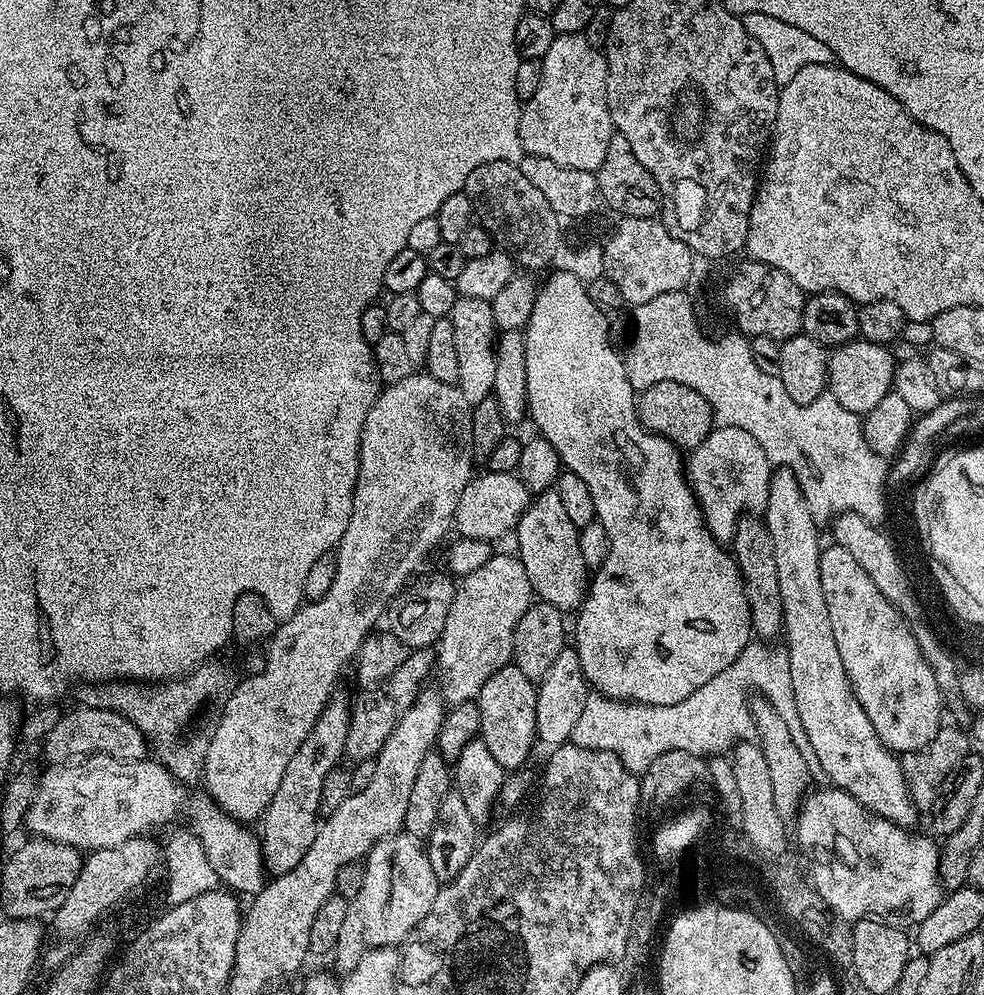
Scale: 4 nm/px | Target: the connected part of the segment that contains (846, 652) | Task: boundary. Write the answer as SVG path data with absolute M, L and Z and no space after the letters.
M841 544L829 545L820 553L822 594L826 594L834 642L838 642L838 654L854 694L888 749L897 754L918 750L938 734L940 715L946 712L934 670L930 670L914 638L912 625L880 593L870 574L858 564L858 558Z

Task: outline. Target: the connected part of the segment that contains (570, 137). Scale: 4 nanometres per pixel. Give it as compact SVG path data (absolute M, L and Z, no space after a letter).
M561 32L542 52L542 82L520 110L520 146L528 156L542 156L559 164L597 173L606 158L606 146L614 135L612 111L608 105L608 60L597 45L579 32Z

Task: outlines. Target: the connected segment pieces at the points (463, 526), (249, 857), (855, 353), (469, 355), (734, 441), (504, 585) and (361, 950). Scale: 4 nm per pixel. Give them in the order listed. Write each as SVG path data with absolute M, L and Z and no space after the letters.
M489 472L473 475L472 481L462 490L462 498L458 498L456 515L454 517L455 531L463 538L496 542L499 536L504 536L515 529L522 514L530 503L530 488L521 480L516 472Z
M207 798L201 804L192 808L193 820L190 827L196 832L209 856L210 865L217 871L219 881L222 881L235 893L245 892L248 898L260 893L266 883L264 866L264 849L259 835L251 832L247 823L241 822L230 813L225 812L215 799Z
M857 338L845 344L835 345L828 358L828 388L830 395L835 398L846 410L866 414L886 398L886 394L893 391L892 379L896 373L897 357L892 357L891 347L882 344L871 344L863 338Z
M460 296L450 319L456 342L454 361L456 360L455 379L458 381L458 390L463 399L465 396L469 400L469 405L475 406L486 397L493 395L496 386L498 327L494 320L492 301Z
M716 426L704 441L691 449L692 458L686 462L686 475L700 503L704 522L712 537L721 542L736 535L736 523L745 514L756 514L768 507L768 491L774 465L768 461L766 450L746 430L738 426Z
M493 554L486 566L478 566L456 585L454 606L438 641L438 687L449 705L476 700L486 678L512 660L514 630L518 618L534 603L534 593L519 555L511 555Z
M403 830L382 838L370 849L362 867L364 877L356 893L348 900L346 919L342 921L342 931L334 949L335 971L340 974L352 972L357 962L372 948L403 944L414 926L430 914L430 906L434 906L434 898L442 887L441 880L434 878L425 845L417 836Z

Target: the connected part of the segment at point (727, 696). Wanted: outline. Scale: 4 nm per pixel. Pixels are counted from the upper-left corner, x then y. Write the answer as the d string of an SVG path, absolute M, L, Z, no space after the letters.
M750 642L742 650L742 654L738 654L738 658L733 664L725 664L722 674L714 674L714 678L710 678L710 682L706 682L706 686L698 686L698 690L694 690L694 694L690 694L690 698L682 698L682 702L674 702L673 704L666 705L638 704L635 702L625 702L623 700L610 700L607 696L599 694L589 695L588 701L586 702L586 710L582 710L582 718L578 718L578 722L572 731L571 743L579 744L582 748L596 748L600 752L613 752L614 755L620 758L621 762L623 762L626 767L637 774L643 773L646 765L654 758L658 758L658 754L666 754L666 750L686 750L690 754L705 758L727 753L729 750L735 748L741 740L749 739L749 737L753 735L751 732L755 733L758 728L750 704L748 708L748 688L757 688L757 690L761 692L759 695L770 701L773 708L777 710L788 710L793 707L794 690L792 689L792 682L790 680L790 658L788 657L788 649L784 646L775 648L776 646L777 645L772 642Z

